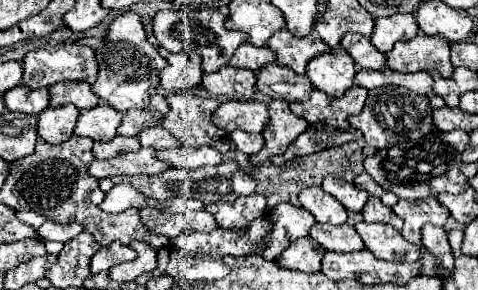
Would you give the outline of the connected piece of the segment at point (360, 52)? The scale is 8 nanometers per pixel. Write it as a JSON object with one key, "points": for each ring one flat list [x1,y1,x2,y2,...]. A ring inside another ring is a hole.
{"points":[[345,34,341,40,341,48,351,54,351,58,369,70,383,70,387,66,385,54,381,54,367,36,361,34]]}

